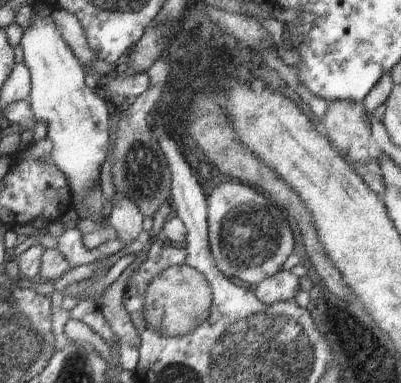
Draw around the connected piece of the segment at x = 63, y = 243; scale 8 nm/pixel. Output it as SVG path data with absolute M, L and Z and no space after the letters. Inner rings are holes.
M79 220L67 221L64 223L65 231L58 239L57 249L70 262L74 268L81 264L91 264L92 262L111 256L125 247L125 243L119 238L107 240L105 243L93 250L86 250L82 243L82 232L78 228Z

